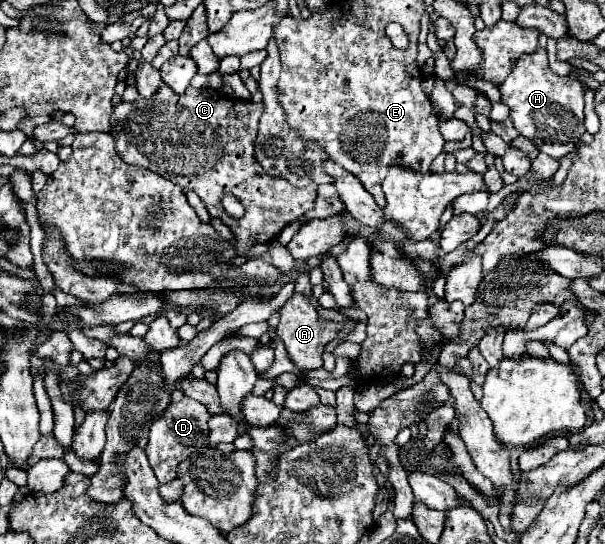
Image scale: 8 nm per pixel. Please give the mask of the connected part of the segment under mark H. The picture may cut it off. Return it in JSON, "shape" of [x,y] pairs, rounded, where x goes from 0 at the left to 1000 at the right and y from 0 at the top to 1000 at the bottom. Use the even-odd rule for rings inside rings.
{"shape":[[[889,88],[883,99],[863,99],[850,110],[850,121],[836,147],[826,158],[830,188],[843,199],[843,217],[850,235],[873,254],[893,279],[929,290],[945,279],[959,250],[969,243],[965,235],[965,158],[952,143],[922,140],[906,121],[902,88]]]}

